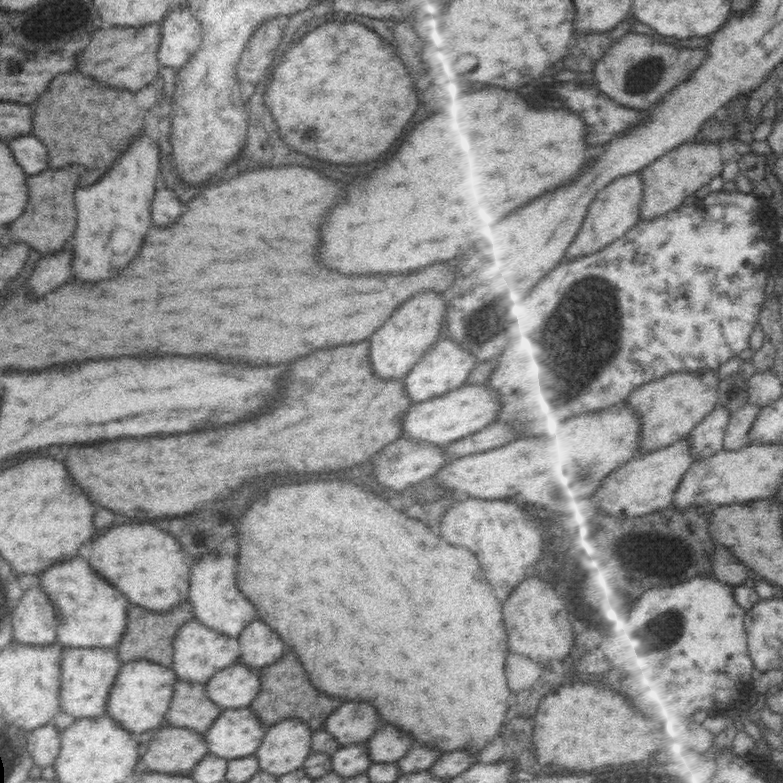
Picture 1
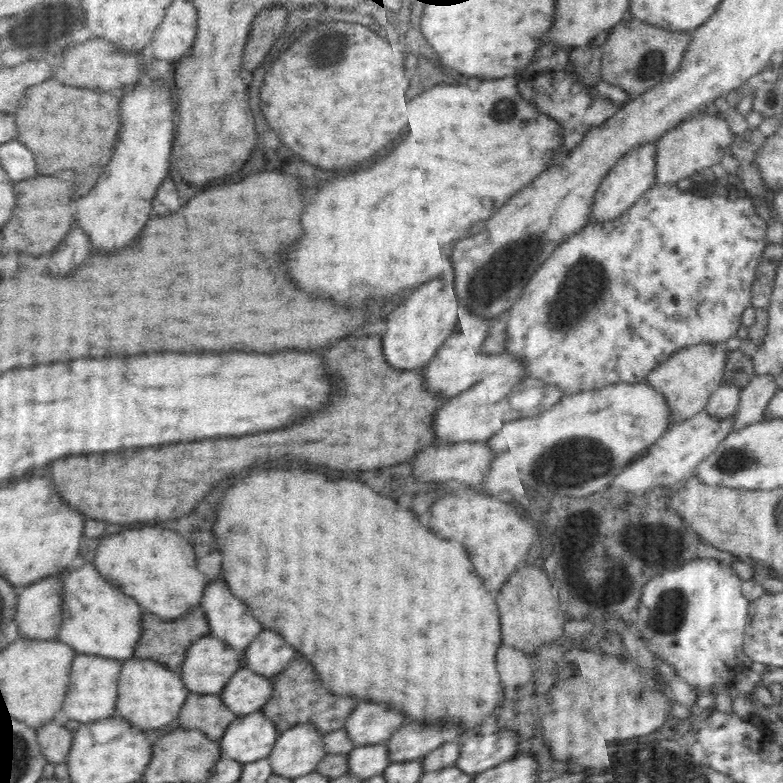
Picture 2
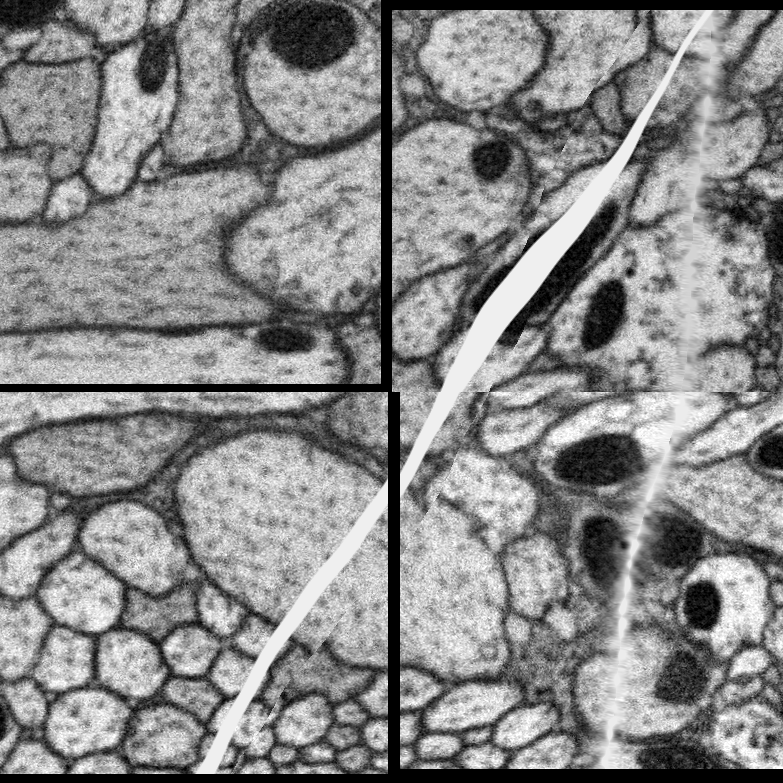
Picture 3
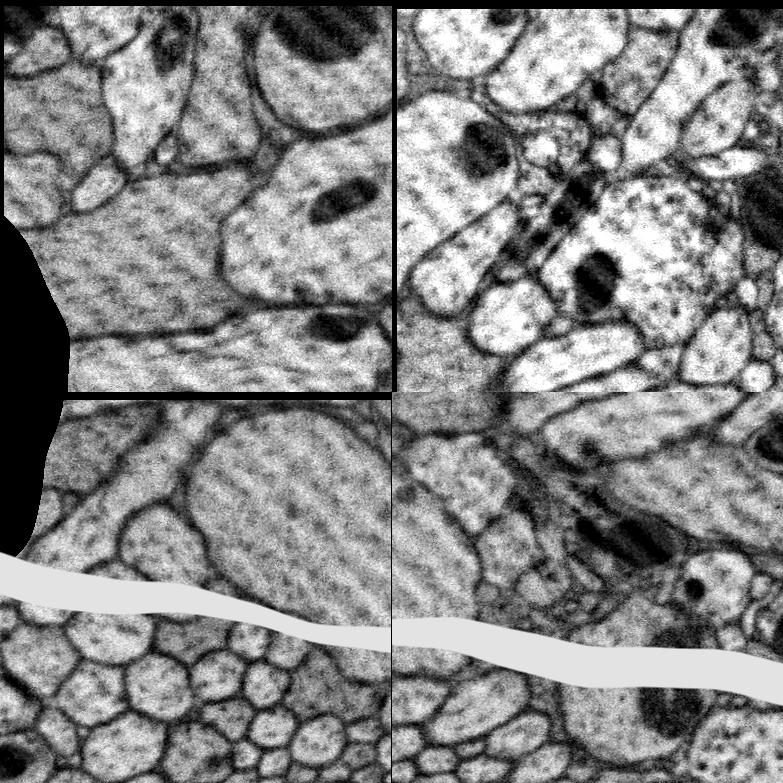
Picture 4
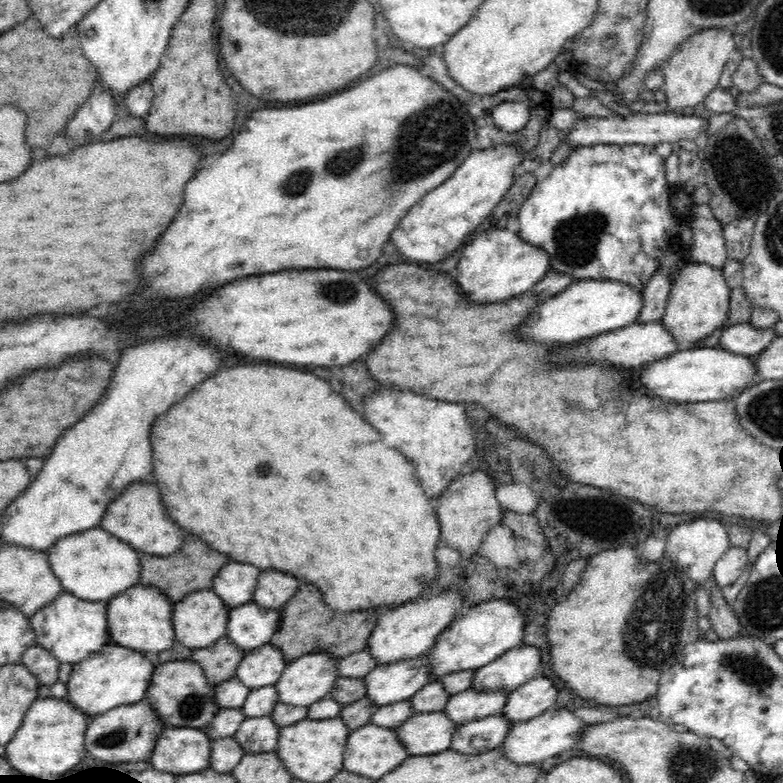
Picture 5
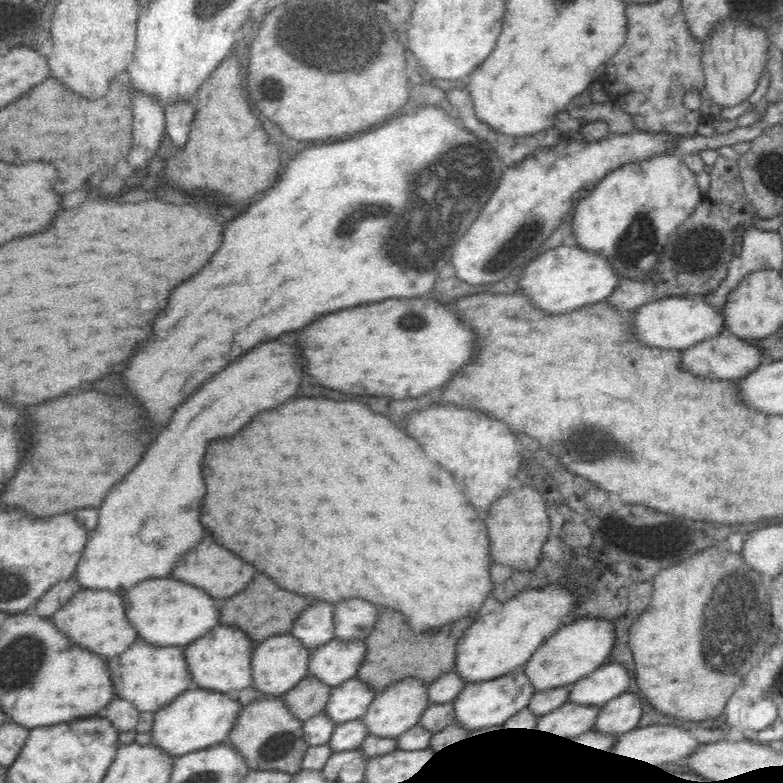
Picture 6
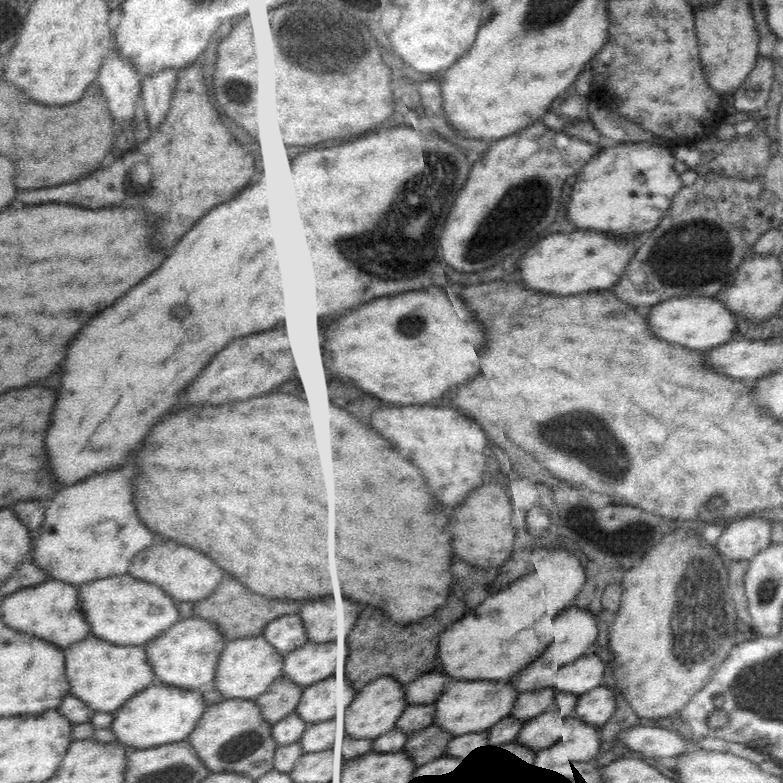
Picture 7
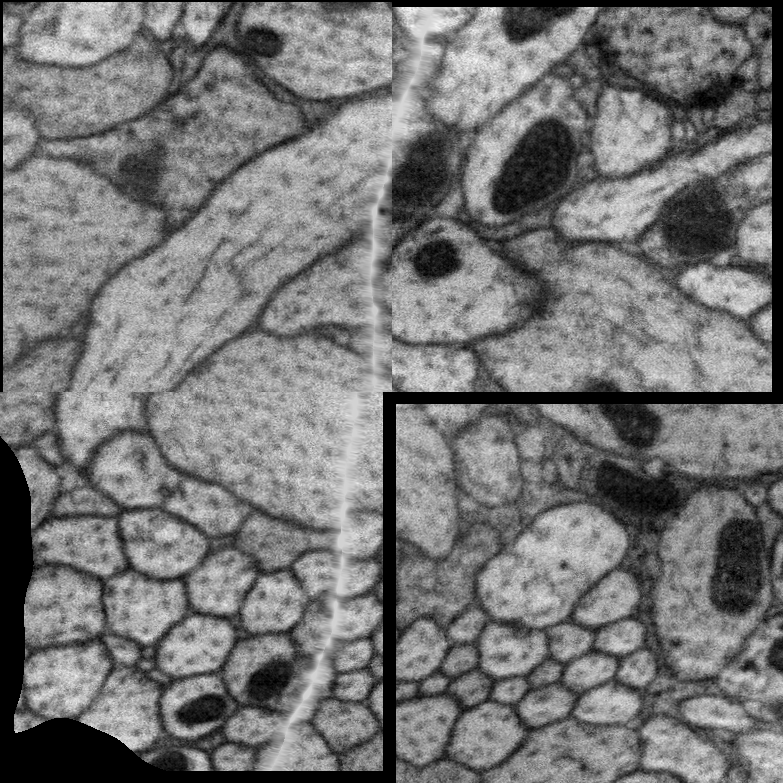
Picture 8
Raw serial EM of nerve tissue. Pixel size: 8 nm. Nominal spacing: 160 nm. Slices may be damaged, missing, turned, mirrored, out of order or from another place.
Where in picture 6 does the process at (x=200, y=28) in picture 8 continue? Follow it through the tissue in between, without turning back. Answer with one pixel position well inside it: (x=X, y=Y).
(x=179, y=117)

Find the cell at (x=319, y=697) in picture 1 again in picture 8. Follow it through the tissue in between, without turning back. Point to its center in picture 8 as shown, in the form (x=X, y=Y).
(x=441, y=589)

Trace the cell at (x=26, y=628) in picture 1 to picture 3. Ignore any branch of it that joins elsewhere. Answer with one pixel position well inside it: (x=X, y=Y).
(x=16, y=573)

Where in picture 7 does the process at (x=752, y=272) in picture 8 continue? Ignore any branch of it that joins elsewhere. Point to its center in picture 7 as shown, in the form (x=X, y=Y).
(x=699, y=323)

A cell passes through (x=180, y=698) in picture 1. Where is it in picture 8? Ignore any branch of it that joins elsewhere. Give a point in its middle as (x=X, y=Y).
(x=313, y=633)

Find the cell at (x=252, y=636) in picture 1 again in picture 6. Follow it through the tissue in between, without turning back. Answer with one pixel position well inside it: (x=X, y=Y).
(x=354, y=620)

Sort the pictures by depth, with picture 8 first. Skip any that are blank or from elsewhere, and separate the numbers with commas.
8, 7, 6, 5, 4, 3, 2, 1

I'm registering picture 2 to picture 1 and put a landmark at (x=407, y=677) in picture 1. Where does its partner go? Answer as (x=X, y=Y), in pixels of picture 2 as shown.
(x=408, y=685)

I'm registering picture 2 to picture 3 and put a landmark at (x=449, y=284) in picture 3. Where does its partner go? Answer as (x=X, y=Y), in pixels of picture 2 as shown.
(x=454, y=251)

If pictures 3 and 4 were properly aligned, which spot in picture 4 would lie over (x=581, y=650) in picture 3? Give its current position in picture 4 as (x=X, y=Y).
(x=563, y=632)

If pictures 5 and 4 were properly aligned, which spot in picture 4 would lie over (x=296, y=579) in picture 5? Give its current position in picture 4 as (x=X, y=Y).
(x=324, y=618)

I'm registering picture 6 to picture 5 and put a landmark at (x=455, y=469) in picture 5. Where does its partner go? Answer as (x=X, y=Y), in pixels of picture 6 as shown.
(x=516, y=499)

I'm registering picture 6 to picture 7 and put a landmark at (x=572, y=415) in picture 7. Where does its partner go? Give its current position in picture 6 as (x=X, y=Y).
(x=595, y=415)

